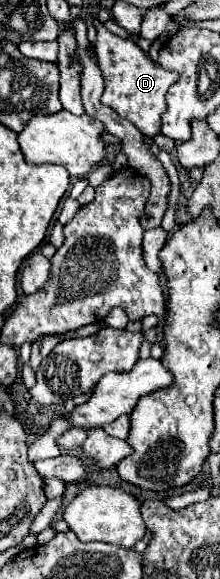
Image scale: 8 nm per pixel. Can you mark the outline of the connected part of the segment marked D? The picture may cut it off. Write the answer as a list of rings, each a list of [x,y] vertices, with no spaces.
[[[103,23],[97,25],[97,41],[95,41],[95,53],[97,53],[97,63],[103,73],[105,81],[105,91],[101,101],[109,105],[119,117],[127,119],[133,123],[145,137],[155,137],[159,135],[161,129],[161,115],[165,113],[165,95],[169,87],[177,81],[175,71],[167,71],[159,67],[147,53],[143,53],[135,41],[131,39],[121,39],[105,29]]]

